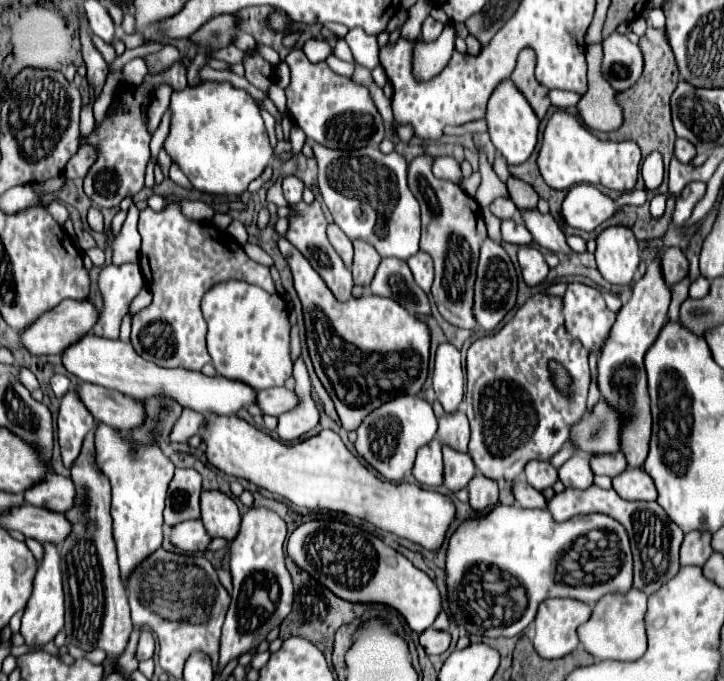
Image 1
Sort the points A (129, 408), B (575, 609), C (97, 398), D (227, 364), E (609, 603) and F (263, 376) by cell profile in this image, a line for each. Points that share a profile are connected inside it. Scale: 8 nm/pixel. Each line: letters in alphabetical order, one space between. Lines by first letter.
A C
B
D F
E

